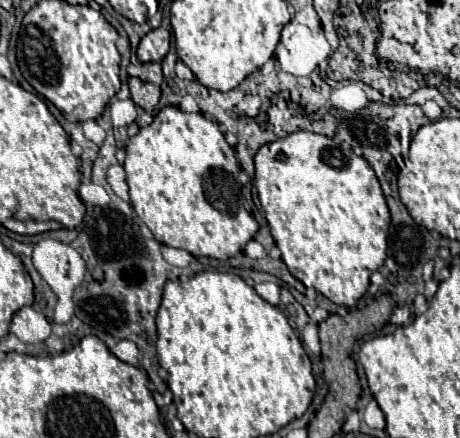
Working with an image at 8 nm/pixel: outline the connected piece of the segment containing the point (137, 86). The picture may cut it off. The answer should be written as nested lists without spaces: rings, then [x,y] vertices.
[[[129,78],[129,90],[131,90],[131,100],[147,112],[153,112],[153,108],[161,98],[159,86],[151,82],[141,82],[139,78]]]

